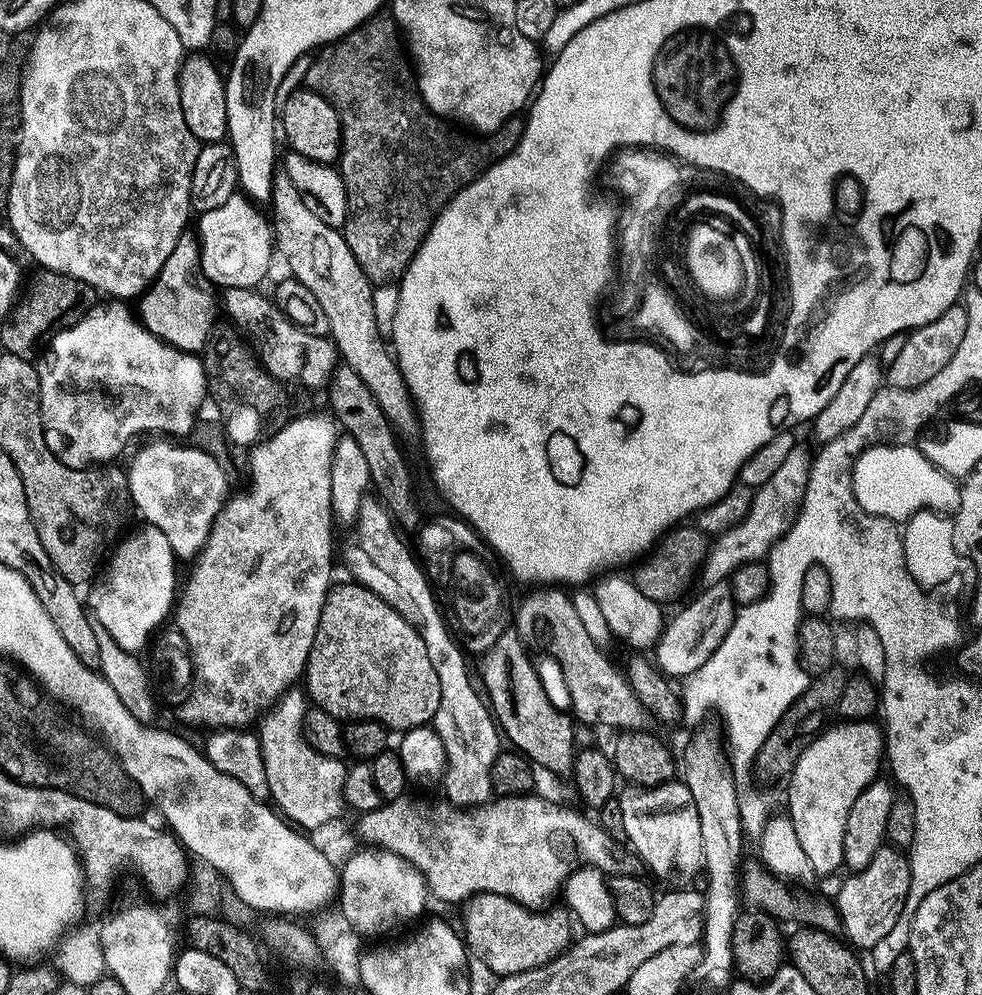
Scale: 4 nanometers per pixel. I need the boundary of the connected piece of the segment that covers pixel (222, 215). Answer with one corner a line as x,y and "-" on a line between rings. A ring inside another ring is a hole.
243,195
232,197
222,208
207,212
198,227
202,243
202,272
222,290
257,289
268,276
272,258
276,256
274,230
271,223
256,210
257,205

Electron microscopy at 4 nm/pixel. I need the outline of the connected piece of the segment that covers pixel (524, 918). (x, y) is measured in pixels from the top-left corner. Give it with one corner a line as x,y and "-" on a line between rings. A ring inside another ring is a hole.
480,893
467,900
462,910
462,934
469,955
496,978
508,978
548,965
565,954
576,938
576,924
571,911
566,908
539,912
529,910
508,897

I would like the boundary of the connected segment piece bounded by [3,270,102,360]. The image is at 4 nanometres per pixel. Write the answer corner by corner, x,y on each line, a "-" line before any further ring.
40,270
37,273
32,281
31,279
27,281
26,287
12,311
10,325
3,329
5,331
3,351
9,356
17,356
23,360
33,359
32,351
35,350
36,343
44,335
47,337
57,327
55,324
67,312
72,312
77,308
80,314
87,314
97,307
102,300
101,293
86,282
47,270

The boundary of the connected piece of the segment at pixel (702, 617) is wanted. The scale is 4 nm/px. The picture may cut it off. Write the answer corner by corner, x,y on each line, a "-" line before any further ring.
704,592
693,604
688,604
676,617
671,617
659,644
654,649
654,664
668,678
687,678
694,675
722,646
726,634
730,634
736,621
738,604
731,595
719,596
716,592

